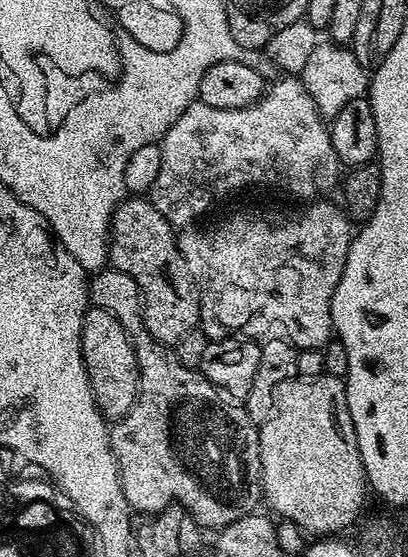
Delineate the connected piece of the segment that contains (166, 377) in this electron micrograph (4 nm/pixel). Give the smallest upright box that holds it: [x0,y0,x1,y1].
[89,269,264,529]

